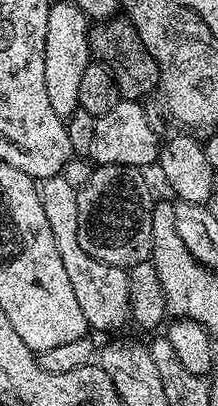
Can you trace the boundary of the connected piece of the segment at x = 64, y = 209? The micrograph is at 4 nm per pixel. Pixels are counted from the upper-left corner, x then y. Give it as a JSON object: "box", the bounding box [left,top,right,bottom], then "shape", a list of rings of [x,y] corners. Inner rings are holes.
{"box":[42,173,130,332],"shape":[[[60,173],[49,174],[42,187],[44,212],[50,221],[50,233],[54,233],[54,245],[58,245],[58,257],[62,257],[62,265],[66,265],[66,277],[70,277],[74,297],[78,297],[82,317],[86,317],[93,332],[112,331],[124,322],[127,324],[130,319],[128,273],[123,267],[111,267],[90,257],[90,253],[78,245],[78,187],[64,177]]]}

